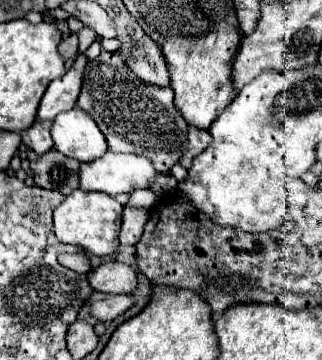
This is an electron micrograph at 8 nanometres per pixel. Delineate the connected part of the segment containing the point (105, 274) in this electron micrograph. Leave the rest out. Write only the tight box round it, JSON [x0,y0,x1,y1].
[88,262,136,294]

